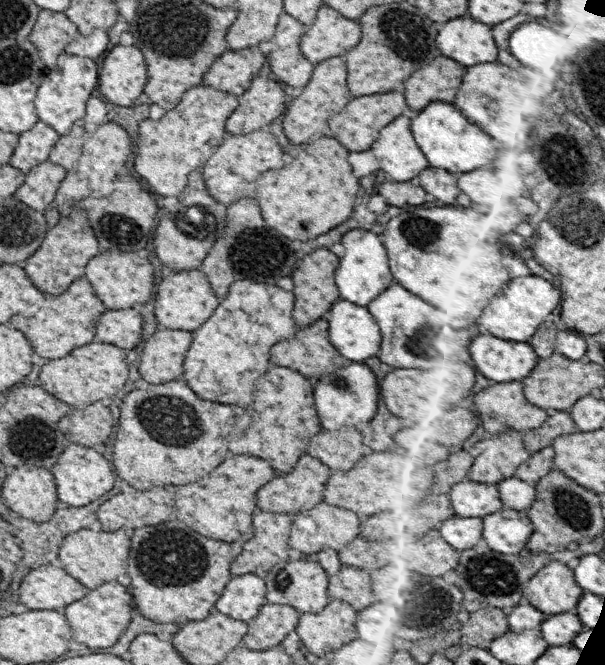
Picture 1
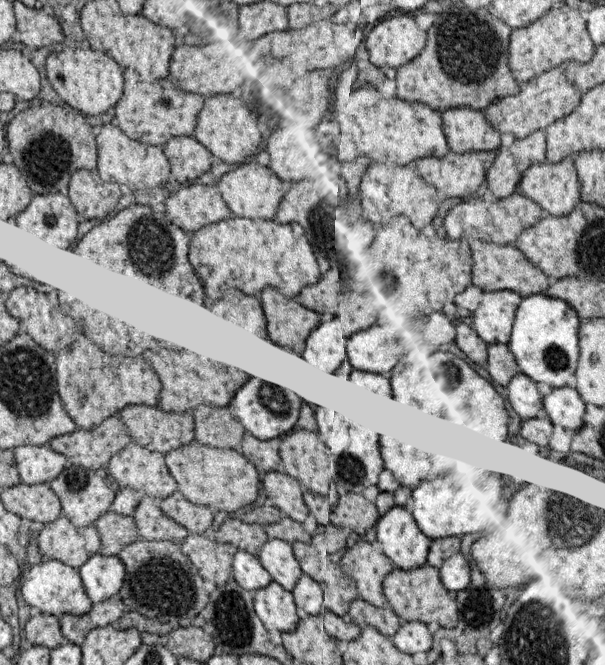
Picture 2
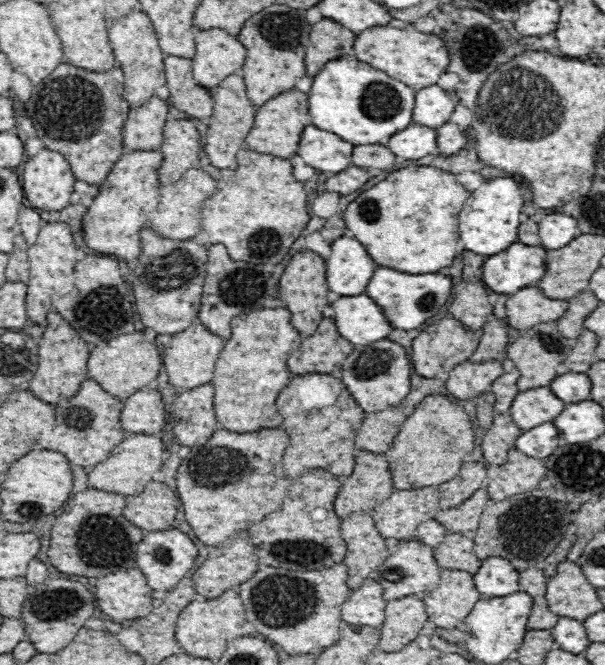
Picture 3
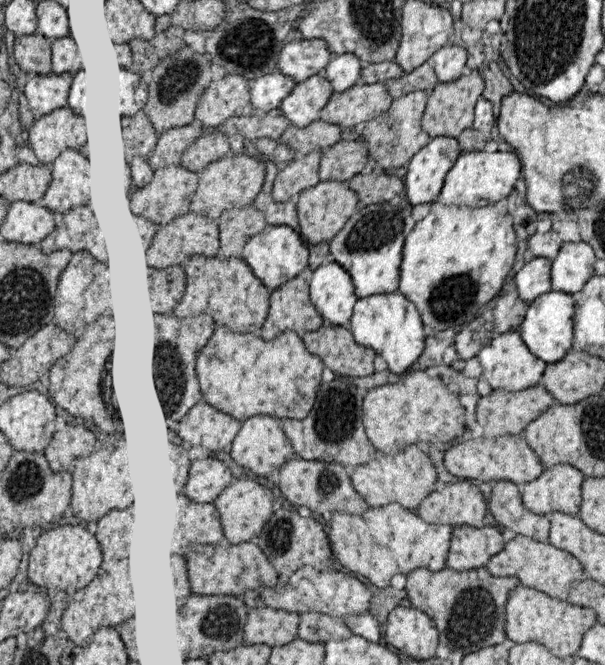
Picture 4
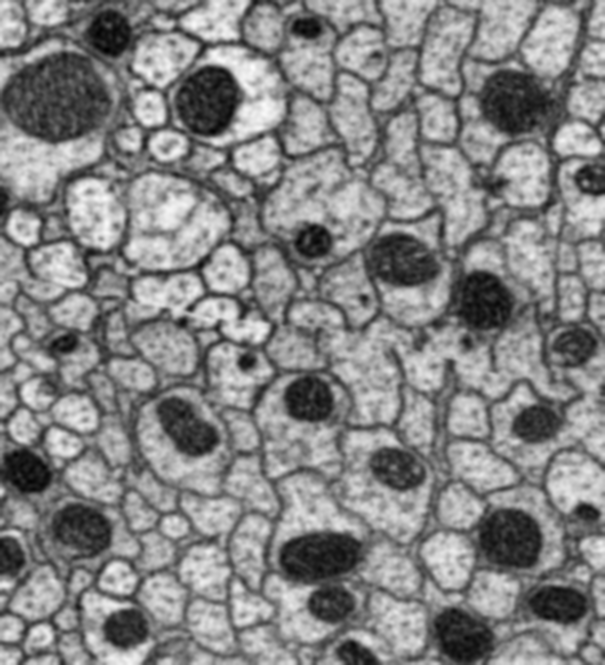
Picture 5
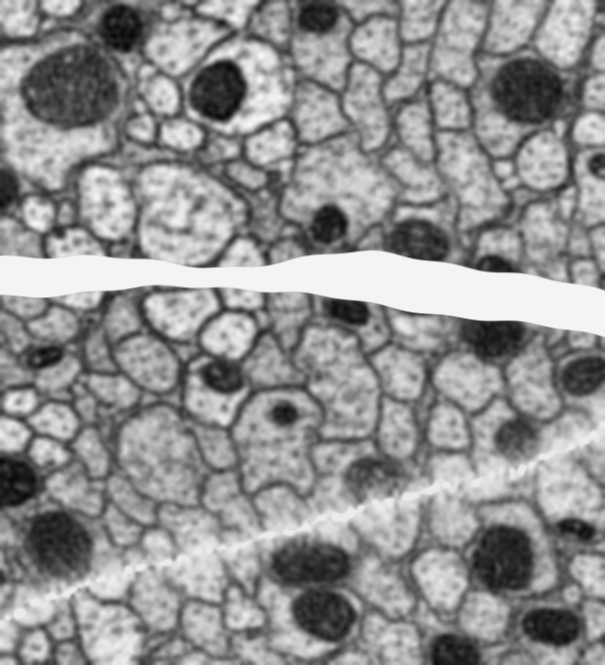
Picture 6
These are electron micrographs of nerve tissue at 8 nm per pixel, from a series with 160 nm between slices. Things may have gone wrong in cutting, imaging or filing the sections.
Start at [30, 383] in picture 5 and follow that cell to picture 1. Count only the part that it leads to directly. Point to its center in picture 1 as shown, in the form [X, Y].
[518, 495]

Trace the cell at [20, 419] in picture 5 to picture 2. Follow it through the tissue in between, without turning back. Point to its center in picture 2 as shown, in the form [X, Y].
[275, 608]

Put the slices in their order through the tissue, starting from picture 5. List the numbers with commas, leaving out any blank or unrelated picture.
5, 6, 3, 2, 1, 4

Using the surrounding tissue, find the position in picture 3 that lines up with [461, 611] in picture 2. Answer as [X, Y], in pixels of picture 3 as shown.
[593, 232]

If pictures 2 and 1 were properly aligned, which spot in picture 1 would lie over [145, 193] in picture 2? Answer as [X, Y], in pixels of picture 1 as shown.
[125, 385]

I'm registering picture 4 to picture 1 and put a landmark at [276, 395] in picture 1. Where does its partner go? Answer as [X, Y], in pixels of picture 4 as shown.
[244, 310]

